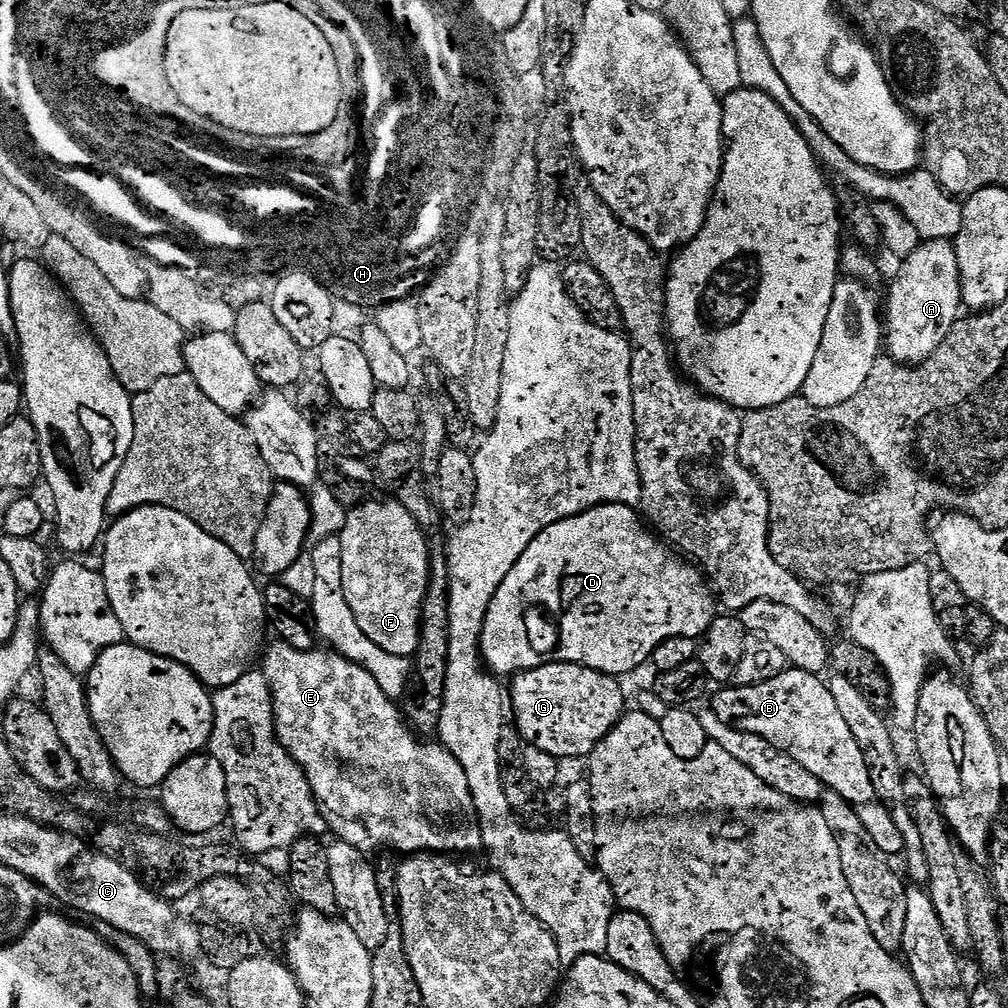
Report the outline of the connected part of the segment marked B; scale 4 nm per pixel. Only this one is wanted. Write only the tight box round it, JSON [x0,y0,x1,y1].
[710,667,904,857]

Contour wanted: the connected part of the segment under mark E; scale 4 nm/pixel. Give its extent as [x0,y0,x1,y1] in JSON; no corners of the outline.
[262,642,484,854]

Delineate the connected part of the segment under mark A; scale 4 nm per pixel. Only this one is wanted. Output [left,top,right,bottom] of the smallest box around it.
[886,240,961,366]

